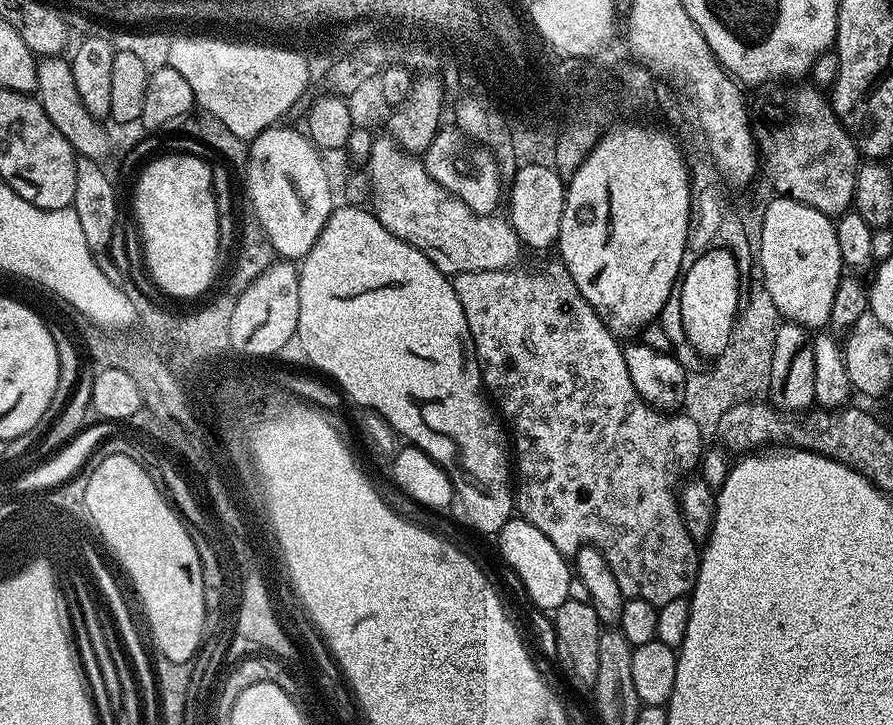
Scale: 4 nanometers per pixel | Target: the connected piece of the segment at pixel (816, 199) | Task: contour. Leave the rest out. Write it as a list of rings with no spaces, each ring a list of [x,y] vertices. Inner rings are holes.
[[[784,82],[779,86],[765,87],[757,91],[760,93],[756,101],[751,101],[750,127],[754,148],[758,153],[758,164],[764,167],[762,176],[773,184],[776,196],[788,196],[791,200],[818,210],[826,217],[839,218],[853,207],[856,199],[856,169],[860,167],[862,157],[856,151],[856,143],[852,141],[851,134],[840,125],[840,119],[832,109],[831,99],[815,84],[800,83],[804,82]]]

